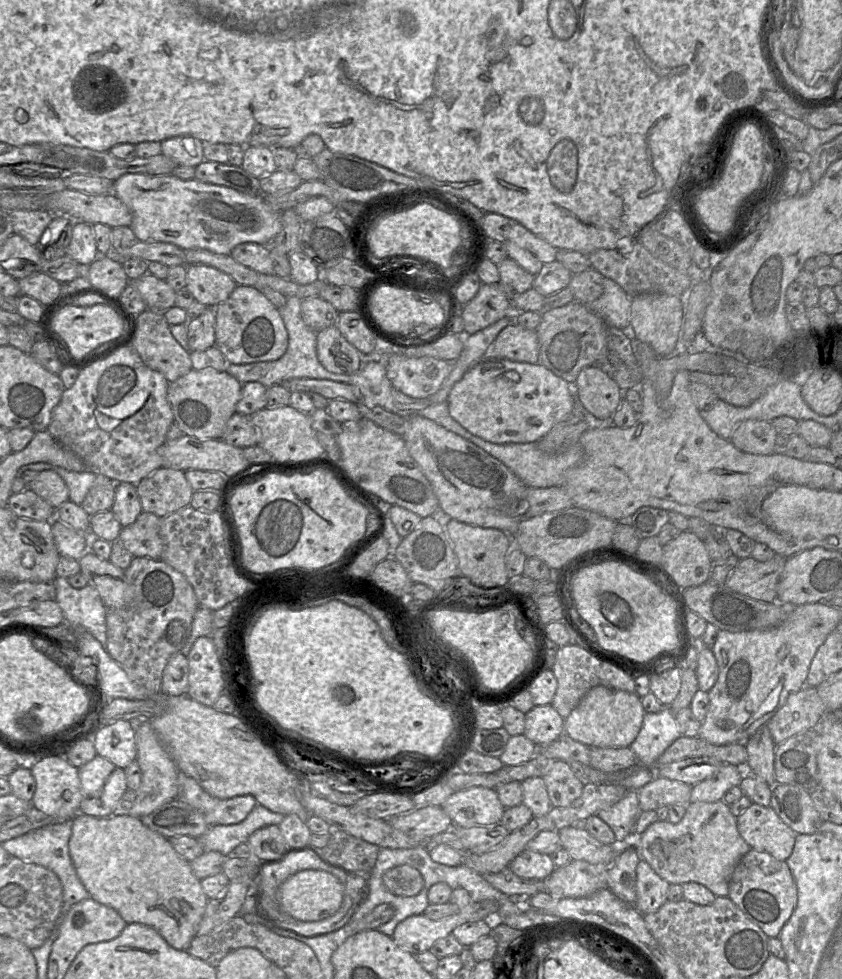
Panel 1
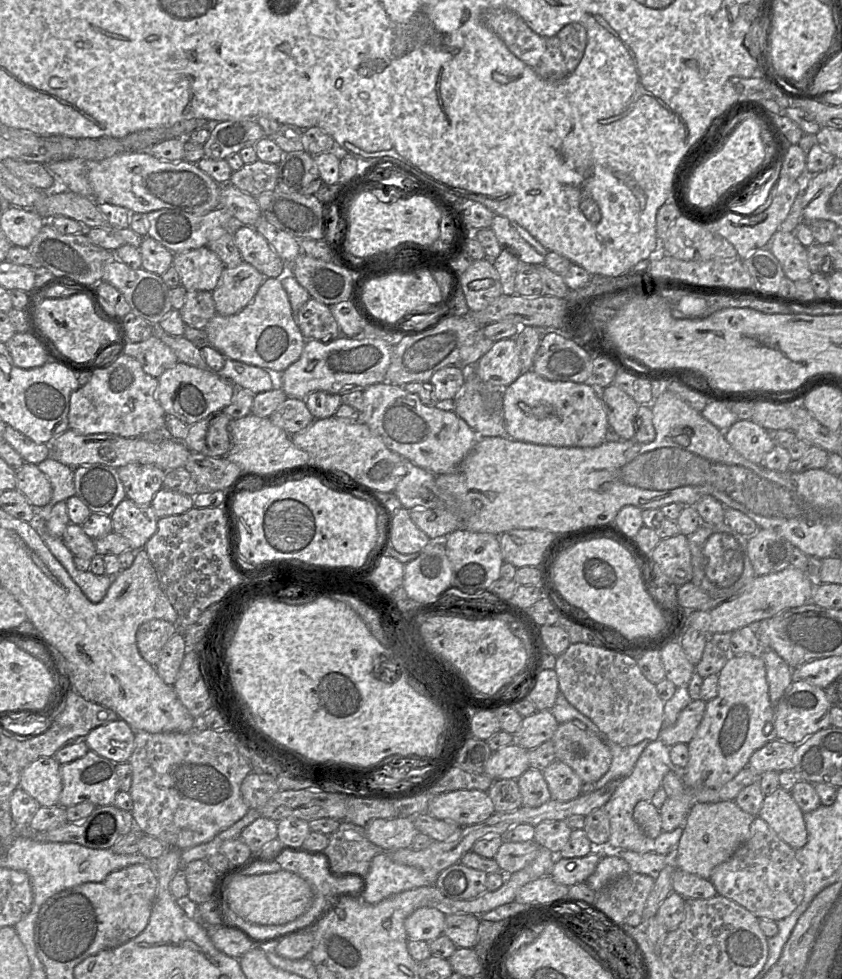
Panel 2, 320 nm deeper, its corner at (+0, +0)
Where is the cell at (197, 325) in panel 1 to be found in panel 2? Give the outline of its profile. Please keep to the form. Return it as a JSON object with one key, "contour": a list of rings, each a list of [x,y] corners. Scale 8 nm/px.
{"contour":[[[244,261],[236,267],[225,267],[217,287],[212,291],[216,313],[230,316],[243,310],[254,299],[265,278],[268,277]]]}

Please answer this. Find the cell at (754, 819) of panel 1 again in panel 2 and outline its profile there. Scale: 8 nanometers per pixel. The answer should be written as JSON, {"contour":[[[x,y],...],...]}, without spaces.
{"contour":[[[778,787],[771,794],[765,795],[758,817],[794,850],[807,843],[804,813],[789,791]]]}

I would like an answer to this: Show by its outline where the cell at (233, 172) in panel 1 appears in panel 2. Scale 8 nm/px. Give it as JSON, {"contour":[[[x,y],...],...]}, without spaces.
{"contour":[[[259,159],[245,164],[241,169],[233,171],[228,183],[252,196],[276,189],[278,182],[278,165]]]}

